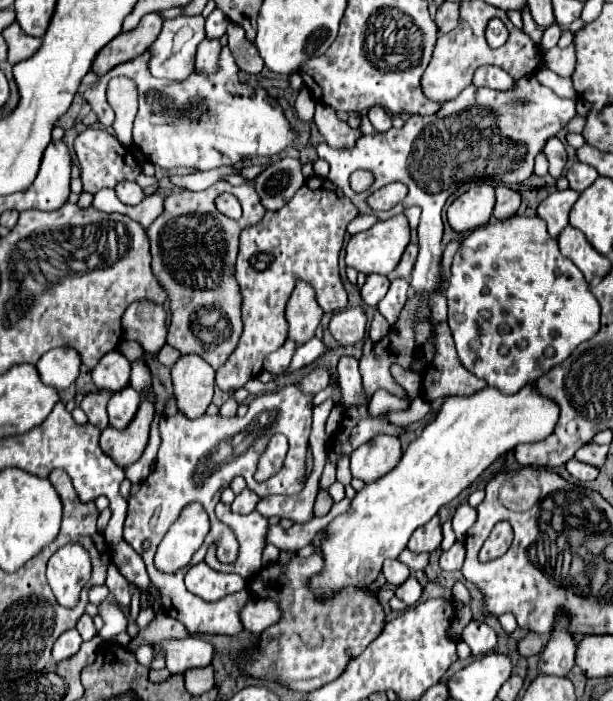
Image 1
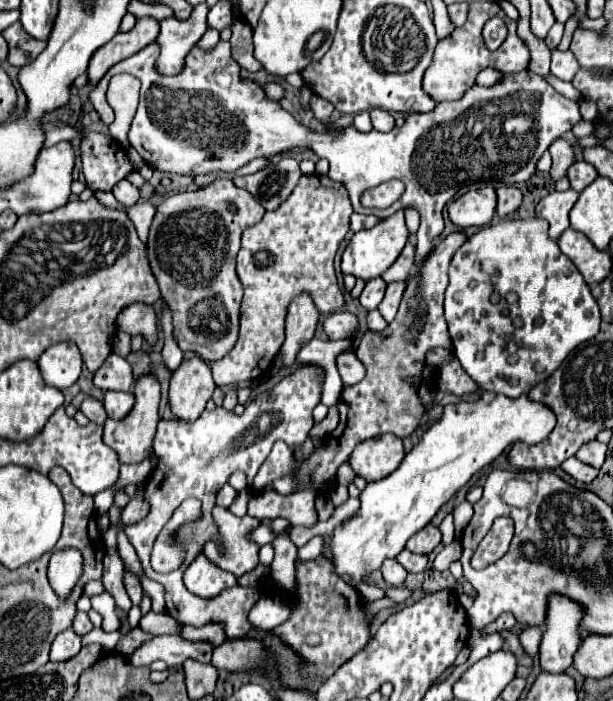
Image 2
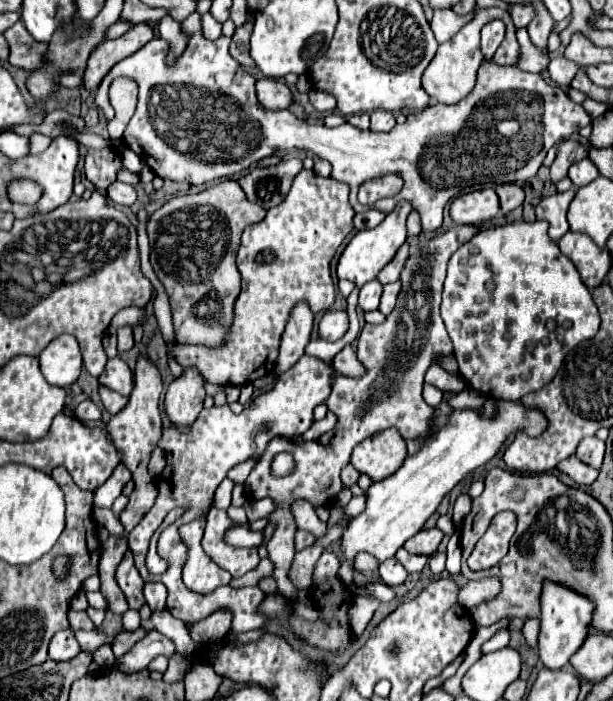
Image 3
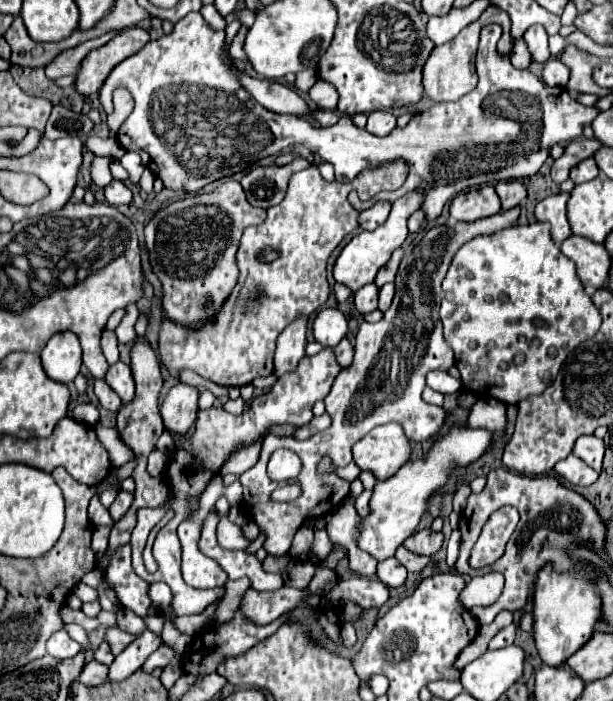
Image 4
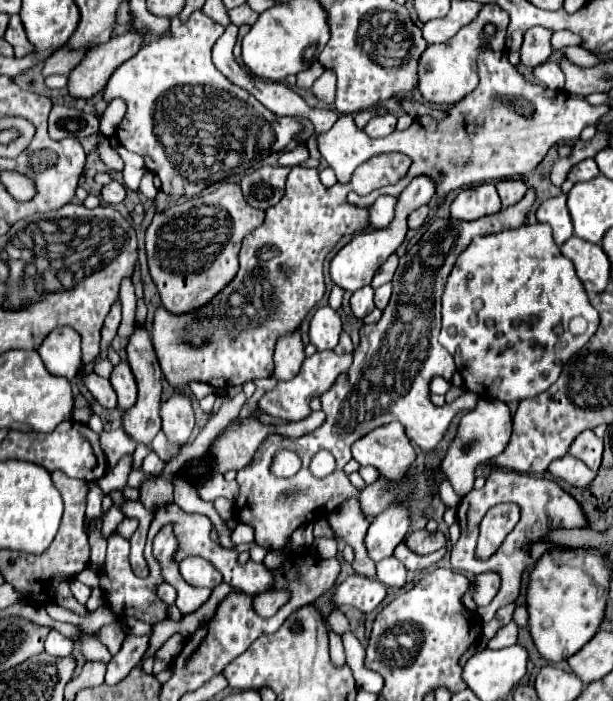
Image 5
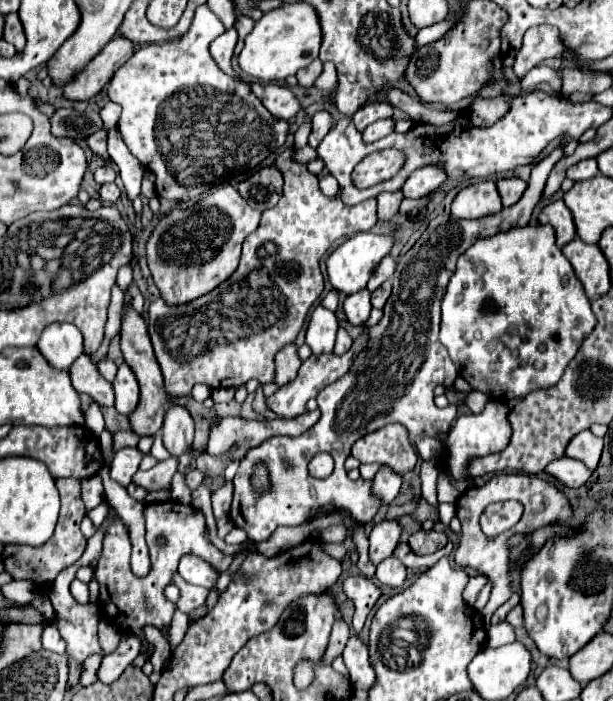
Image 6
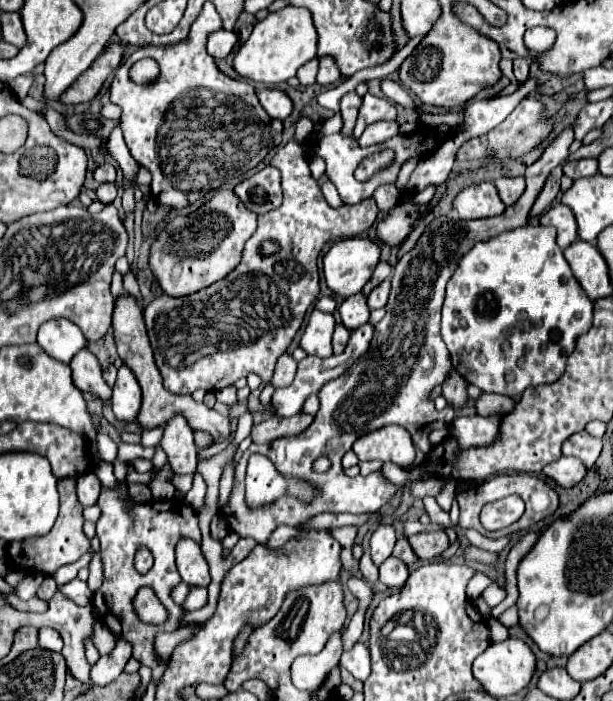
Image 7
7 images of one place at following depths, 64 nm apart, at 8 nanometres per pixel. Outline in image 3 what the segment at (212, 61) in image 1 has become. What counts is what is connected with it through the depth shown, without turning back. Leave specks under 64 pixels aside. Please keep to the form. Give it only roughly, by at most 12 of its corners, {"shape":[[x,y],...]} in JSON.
{"shape":[[208,12],[202,16],[202,32],[206,40],[216,40],[222,34]]}

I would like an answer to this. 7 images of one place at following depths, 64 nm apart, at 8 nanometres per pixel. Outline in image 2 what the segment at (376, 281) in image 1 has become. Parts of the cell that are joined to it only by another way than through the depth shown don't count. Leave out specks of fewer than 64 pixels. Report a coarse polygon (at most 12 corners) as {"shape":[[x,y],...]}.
{"shape":[[382,278],[368,280],[360,294],[366,310],[378,308],[386,282]]}

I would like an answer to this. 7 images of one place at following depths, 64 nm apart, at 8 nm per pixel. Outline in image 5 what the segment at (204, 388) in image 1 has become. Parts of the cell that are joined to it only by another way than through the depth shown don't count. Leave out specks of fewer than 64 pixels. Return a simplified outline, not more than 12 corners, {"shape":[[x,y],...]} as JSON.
{"shape":[[184,392],[162,404],[162,430],[184,446],[194,428],[194,410]]}

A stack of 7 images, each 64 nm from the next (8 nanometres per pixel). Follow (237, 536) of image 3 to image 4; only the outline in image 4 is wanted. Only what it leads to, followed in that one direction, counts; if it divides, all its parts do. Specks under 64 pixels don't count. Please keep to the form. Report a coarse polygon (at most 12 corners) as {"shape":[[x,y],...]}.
{"shape":[[222,516],[218,542],[222,548],[246,550],[250,540],[242,528]]}

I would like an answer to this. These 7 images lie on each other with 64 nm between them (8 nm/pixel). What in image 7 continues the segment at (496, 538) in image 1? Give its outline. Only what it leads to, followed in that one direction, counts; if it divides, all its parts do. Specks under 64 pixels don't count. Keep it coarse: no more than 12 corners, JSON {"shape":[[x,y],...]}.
{"shape":[[518,496],[490,502],[480,522],[486,530],[500,530],[524,514]]}

